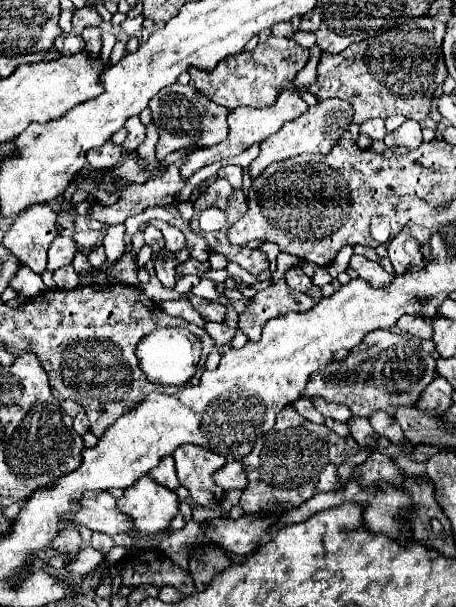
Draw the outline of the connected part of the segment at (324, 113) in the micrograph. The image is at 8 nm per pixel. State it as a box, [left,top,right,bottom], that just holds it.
[249,98,353,178]

